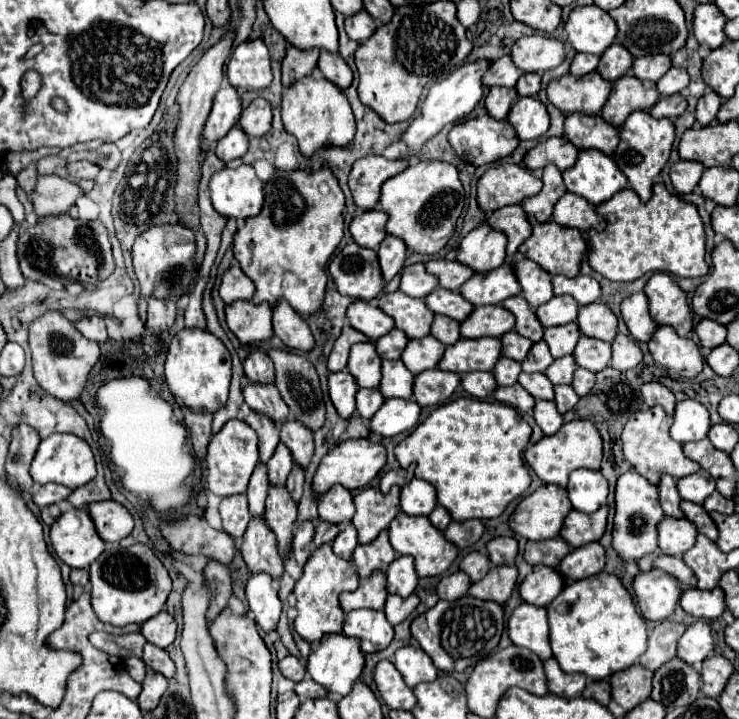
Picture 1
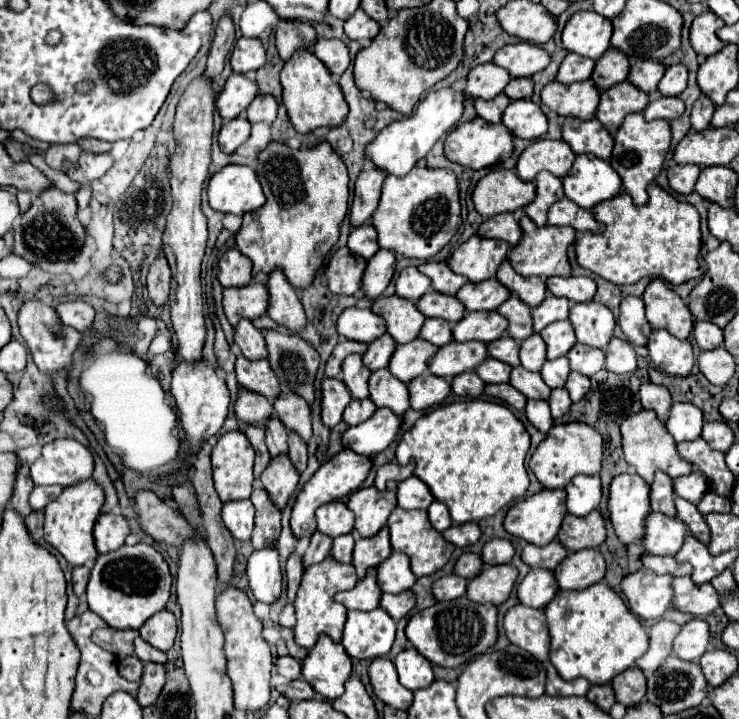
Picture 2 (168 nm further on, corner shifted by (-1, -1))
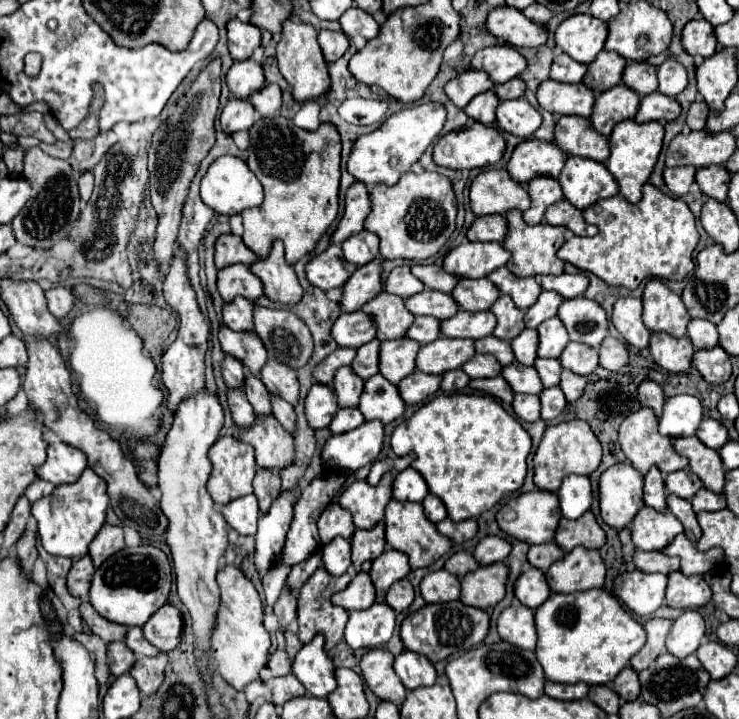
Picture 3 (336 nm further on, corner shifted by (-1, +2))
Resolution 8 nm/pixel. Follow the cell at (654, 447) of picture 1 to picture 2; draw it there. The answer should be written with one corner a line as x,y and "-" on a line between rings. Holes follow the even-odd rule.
642,410
638,414
632,414
622,422
620,432
622,432
622,448
624,448
626,462
632,464
648,484
652,484
656,470
666,472
670,478
678,478
692,472
692,464
680,458
680,454
676,452
676,442
672,440
672,436
664,432
664,424
658,420
656,412

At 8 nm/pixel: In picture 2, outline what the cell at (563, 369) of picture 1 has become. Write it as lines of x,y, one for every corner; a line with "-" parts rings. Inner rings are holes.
556,358
556,360
550,360
542,366
540,370
544,382
550,386
550,388
560,388
566,384
566,378
570,374
570,366
568,366
568,358

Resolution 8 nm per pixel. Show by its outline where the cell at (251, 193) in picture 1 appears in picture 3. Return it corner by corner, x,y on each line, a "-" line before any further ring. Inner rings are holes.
222,155
208,167
206,175
202,177
200,195
202,195
202,201
210,209
214,209
218,215
236,215
242,209
262,205
262,185
260,185
260,181
248,169
246,161
242,161
240,157
232,157
232,155

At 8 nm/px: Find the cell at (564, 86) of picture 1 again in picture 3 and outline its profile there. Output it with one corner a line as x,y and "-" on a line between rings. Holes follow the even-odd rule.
552,79
544,81
544,85
540,85
536,97
538,97
540,107
550,113
582,115
582,117
592,115
592,107
594,107
594,99
596,99
592,89
588,89
584,83
564,85
564,83
558,83

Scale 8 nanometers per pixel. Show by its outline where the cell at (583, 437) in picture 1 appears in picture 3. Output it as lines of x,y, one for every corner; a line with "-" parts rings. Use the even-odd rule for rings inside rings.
574,419
574,421
552,425
546,429
546,433
538,445
538,451
534,455
534,471
536,471
534,483
538,489
556,493
560,489
560,481
566,475
570,475
570,473
590,475
592,471
598,469
600,459
602,459
600,441
596,439
596,435
592,433
592,429
586,421

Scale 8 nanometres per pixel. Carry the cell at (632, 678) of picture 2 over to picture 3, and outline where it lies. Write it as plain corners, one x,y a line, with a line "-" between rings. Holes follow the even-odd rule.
632,667
622,669
616,679
612,681
614,691
618,693
618,697
622,701
634,701
640,697
640,681
638,681
638,673

